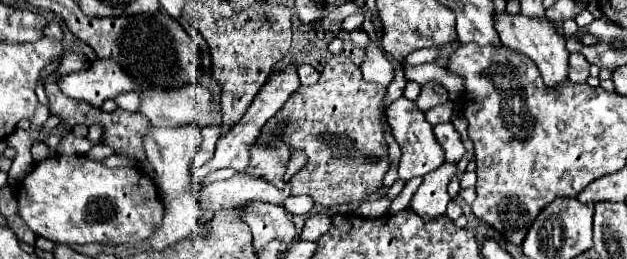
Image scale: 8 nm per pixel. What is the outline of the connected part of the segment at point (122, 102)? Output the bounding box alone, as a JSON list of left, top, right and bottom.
[114,92,140,112]

